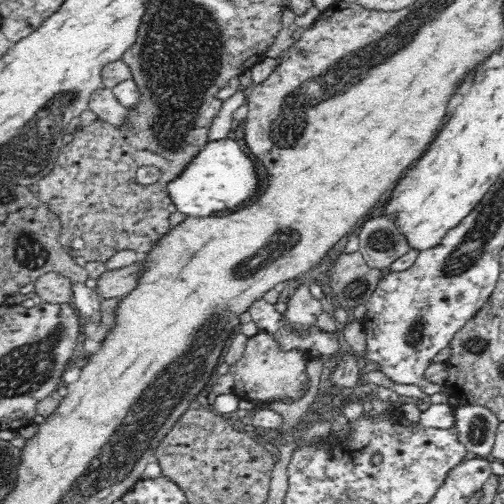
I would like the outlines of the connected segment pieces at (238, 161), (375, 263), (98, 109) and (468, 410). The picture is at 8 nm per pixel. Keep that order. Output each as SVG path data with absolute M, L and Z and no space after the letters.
M232 135L214 142L208 141L204 150L186 167L185 172L169 183L167 189L177 211L188 217L212 217L234 212L258 194L260 176L256 172L256 164L244 154Z
M386 215L365 219L358 229L359 252L373 270L390 267L411 250L404 235Z
M109 88L97 90L90 97L89 110L92 110L98 119L114 127L123 127L129 121L129 110L122 106Z
M450 396L447 402L454 407L458 436L473 456L488 456L493 451L500 420L483 406L472 406Z

